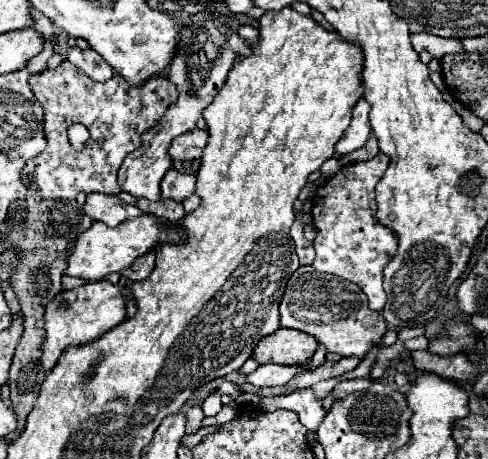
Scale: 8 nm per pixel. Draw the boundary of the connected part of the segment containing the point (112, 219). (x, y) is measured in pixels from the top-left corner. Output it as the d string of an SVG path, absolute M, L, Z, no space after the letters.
M91 193L87 195L87 201L83 205L85 213L93 219L93 221L103 221L111 227L131 219L131 217L139 217L141 211L135 205L127 205L123 203L117 195L109 197L103 193Z

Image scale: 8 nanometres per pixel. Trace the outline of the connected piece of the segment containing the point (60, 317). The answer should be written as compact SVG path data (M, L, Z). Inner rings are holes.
M95 281L95 283L85 283L77 289L71 291L61 291L57 293L49 305L47 305L47 313L45 313L45 329L47 329L47 337L43 343L43 357L41 357L41 365L51 371L59 357L65 353L67 347L71 345L85 345L95 341L97 337L101 337L103 333L111 331L113 327L117 327L123 319L125 319L125 305L127 305L127 297L125 297L125 287L121 285L113 285L109 281Z

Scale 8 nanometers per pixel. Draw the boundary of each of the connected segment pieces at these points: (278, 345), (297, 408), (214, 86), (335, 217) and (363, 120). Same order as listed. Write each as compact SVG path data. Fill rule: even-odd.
M279 329L277 333L263 337L253 349L257 363L277 363L277 365L305 365L315 353L317 341L301 331Z
M303 389L303 391L293 391L289 395L277 395L277 397L269 397L263 399L257 409L261 411L277 411L277 409L291 409L299 415L299 421L307 427L309 433L317 433L323 417L325 417L325 409L323 403L317 401L317 397L313 395L311 389Z
M223 1L211 3L207 7L207 11L191 15L183 23L183 29L179 35L179 49L177 49L177 55L169 69L169 81L175 83L175 87L179 91L179 99L177 99L177 103L173 103L167 109L167 113L161 117L161 121L153 129L143 133L143 145L125 157L125 161L119 169L121 191L125 191L137 199L149 199L149 201L157 201L161 197L159 183L161 183L163 175L171 169L171 157L167 153L171 141L195 127L205 105L209 105L215 99L215 95L219 93L219 89L223 87L227 73L233 67L235 57L237 55L245 57L251 53L249 43L243 37L239 37L239 33L237 33L239 25L241 23L223 5Z
M379 153L369 161L341 167L335 177L331 177L325 185L317 189L315 205L311 211L317 231L317 237L313 241L317 253L313 267L319 273L331 273L359 285L361 291L369 297L369 307L373 311L381 311L387 301L381 287L383 267L397 251L397 237L375 217L375 185L383 177L387 165L389 157L385 153Z
M359 99L355 109L353 109L353 119L351 125L345 129L343 137L339 139L339 143L335 145L335 151L339 155L347 155L359 147L363 147L371 135L371 127L369 127L369 109L371 105L365 99Z

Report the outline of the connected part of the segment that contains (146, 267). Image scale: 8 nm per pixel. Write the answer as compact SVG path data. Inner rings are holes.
M151 251L147 255L139 257L137 261L133 261L133 265L129 269L123 269L121 275L135 283L135 281L143 281L145 277L149 277L149 273L153 271L153 267L155 267L155 253Z

